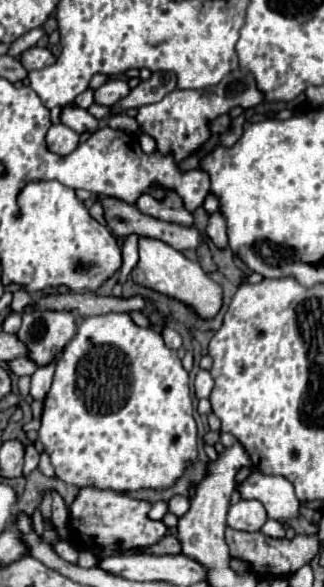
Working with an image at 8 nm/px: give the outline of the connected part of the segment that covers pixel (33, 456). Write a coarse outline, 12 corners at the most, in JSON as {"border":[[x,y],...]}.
{"border":[[33,444],[25,448],[23,474],[29,476],[39,464],[39,452]]}

